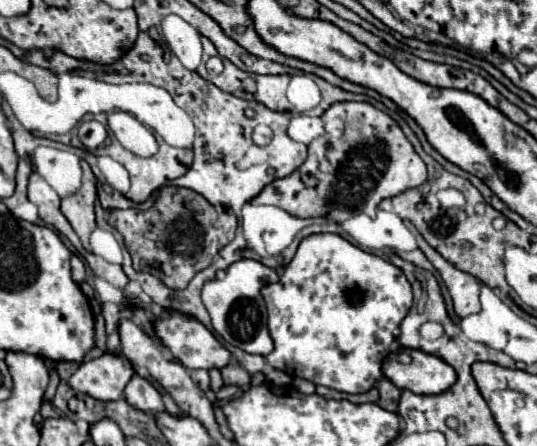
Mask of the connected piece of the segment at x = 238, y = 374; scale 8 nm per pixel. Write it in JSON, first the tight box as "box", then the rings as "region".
{"box":[221,364,251,388],"region":[[[229,364],[229,366],[225,366],[225,368],[221,370],[221,376],[223,376],[223,382],[225,382],[227,386],[239,386],[239,388],[243,388],[243,386],[249,386],[249,382],[251,382],[251,376],[249,376],[247,370],[241,368],[239,364]]]}

